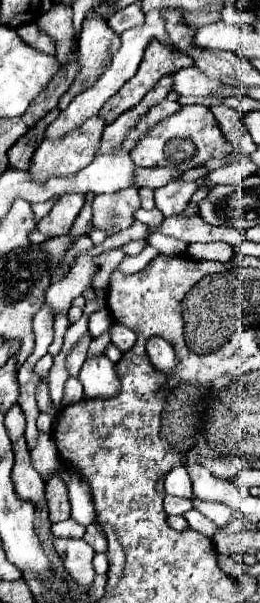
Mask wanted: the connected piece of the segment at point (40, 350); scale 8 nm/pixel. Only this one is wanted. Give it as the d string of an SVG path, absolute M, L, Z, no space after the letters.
M42 304L38 314L34 316L34 336L36 336L36 346L26 360L30 366L34 366L48 352L48 346L52 344L52 338L54 338L52 308L48 308L48 304Z

